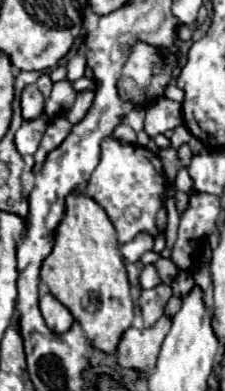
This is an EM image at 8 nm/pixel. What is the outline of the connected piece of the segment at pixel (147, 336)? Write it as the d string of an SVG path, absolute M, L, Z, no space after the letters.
M162 317L154 327L150 329L136 329L128 327L118 343L116 359L118 365L126 369L136 369L142 373L148 373L156 365L158 351L162 347L164 337L170 331L170 319Z

